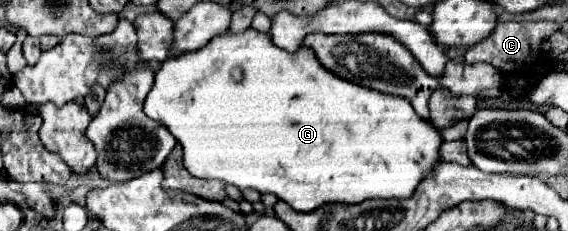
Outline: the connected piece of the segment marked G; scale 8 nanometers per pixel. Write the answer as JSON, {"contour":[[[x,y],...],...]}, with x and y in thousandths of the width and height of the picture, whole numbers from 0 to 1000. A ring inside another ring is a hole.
{"contour":[[[445,121],[410,147],[410,139],[396,139],[382,165],[375,165],[364,199],[350,208],[350,225],[336,225],[336,234],[322,234],[315,251],[294,251],[287,268],[287,286],[280,294],[280,312],[273,320],[273,364],[266,381],[266,398],[259,407],[255,433],[255,494],[276,528],[283,528],[319,623],[322,641],[322,719],[329,727],[329,745],[343,771],[379,771],[379,779],[393,779],[400,797],[417,805],[421,823],[428,814],[445,814],[452,831],[477,831],[484,840],[491,866],[505,874],[509,892],[516,892],[526,918],[551,918],[555,900],[569,892],[569,883],[632,883],[646,857],[720,857],[731,814],[738,805],[738,788],[752,762],[759,762],[766,710],[776,701],[773,675],[773,641],[780,623],[780,597],[773,589],[773,563],[755,537],[752,519],[738,511],[727,468],[724,442],[717,424],[702,424],[702,416],[681,416],[671,398],[660,398],[653,381],[639,381],[629,364],[618,364],[611,346],[600,346],[597,329],[590,329],[586,312],[576,312],[555,234],[548,234],[548,208],[530,199],[519,234],[488,208],[477,182],[474,147],[460,147],[449,139]],[[414,286],[428,294],[428,346],[414,355],[407,312]]]}

